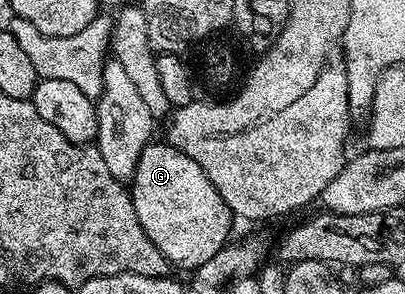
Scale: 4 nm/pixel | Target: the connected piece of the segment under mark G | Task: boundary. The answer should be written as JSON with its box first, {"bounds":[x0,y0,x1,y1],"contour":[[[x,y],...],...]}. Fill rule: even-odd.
{"bounds":[129,143,232,271],"contour":[[[151,143],[144,147],[140,163],[136,163],[136,175],[129,186],[130,198],[134,201],[140,227],[144,227],[148,239],[152,239],[156,247],[160,247],[162,254],[170,260],[171,266],[178,268],[179,265],[185,271],[193,271],[208,263],[208,259],[212,259],[212,255],[216,255],[216,251],[223,249],[231,240],[232,214],[224,199],[220,199],[220,191],[212,187],[212,179],[208,179],[208,175],[200,171],[200,163],[188,159],[184,151],[168,143],[161,144]]]}

